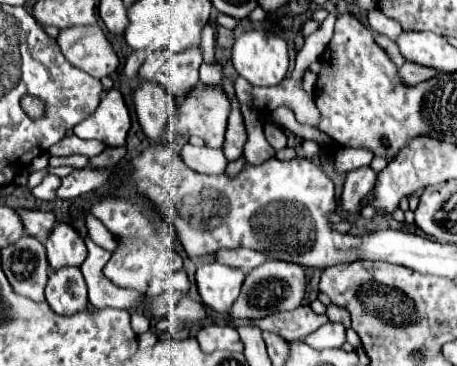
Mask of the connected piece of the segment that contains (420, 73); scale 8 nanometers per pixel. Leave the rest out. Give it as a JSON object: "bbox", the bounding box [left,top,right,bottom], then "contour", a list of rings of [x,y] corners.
{"bbox":[399,61,437,85],"contour":[[[405,61],[403,67],[399,67],[399,79],[403,85],[417,85],[435,75],[437,75],[435,69],[429,69],[429,67],[417,65],[417,63],[409,63],[409,61]]]}

